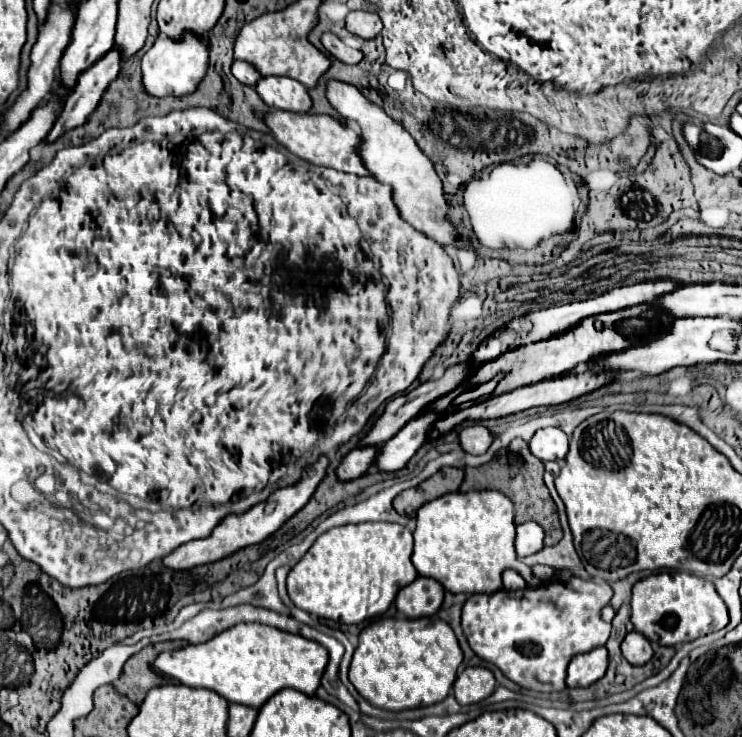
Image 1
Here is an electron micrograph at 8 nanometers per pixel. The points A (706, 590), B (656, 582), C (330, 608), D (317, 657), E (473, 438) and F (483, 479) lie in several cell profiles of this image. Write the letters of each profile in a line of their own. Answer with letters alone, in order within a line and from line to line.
A B
C
D
E
F

